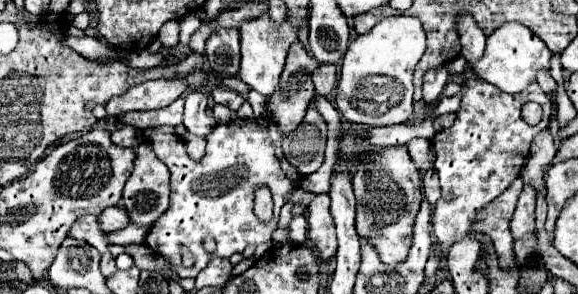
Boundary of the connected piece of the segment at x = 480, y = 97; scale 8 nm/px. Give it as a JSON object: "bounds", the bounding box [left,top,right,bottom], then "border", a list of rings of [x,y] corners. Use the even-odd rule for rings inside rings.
{"bounds":[432,76,552,256],"border":[[[476,76],[468,78],[464,84],[466,92],[462,94],[460,110],[456,112],[454,124],[434,136],[434,168],[440,176],[442,196],[434,204],[432,226],[442,256],[446,256],[450,246],[464,236],[472,236],[478,242],[484,242],[486,234],[476,234],[470,230],[476,212],[498,198],[512,184],[512,180],[520,176],[520,170],[530,152],[530,144],[534,136],[548,126],[552,108],[550,96],[538,86],[538,82],[532,82],[526,90],[518,94],[504,94],[496,86]],[[526,102],[538,102],[544,108],[544,116],[538,126],[530,126],[522,120],[520,110]]]}

